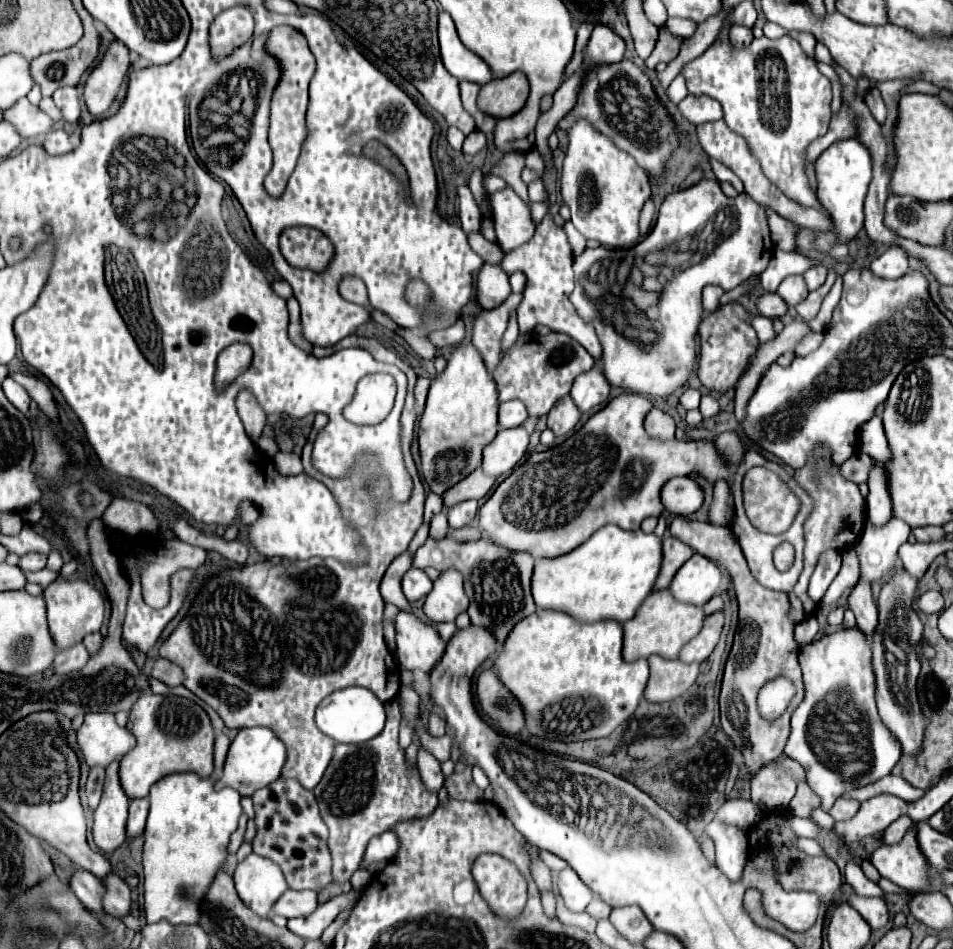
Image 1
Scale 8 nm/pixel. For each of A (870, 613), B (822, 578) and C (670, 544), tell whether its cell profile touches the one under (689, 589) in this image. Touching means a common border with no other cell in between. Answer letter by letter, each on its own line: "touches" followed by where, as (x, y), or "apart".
A: apart
B: apart
C: touches (678, 569)

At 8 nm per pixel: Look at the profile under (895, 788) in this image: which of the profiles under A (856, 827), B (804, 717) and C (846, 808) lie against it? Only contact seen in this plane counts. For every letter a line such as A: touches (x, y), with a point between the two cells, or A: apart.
A: touches (881, 794)
B: touches (870, 783)
C: touches (853, 798)

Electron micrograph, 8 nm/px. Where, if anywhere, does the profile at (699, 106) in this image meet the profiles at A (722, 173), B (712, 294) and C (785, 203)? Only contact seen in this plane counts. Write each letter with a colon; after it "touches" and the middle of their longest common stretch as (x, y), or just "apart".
A: apart
B: apart
C: touches (709, 121)

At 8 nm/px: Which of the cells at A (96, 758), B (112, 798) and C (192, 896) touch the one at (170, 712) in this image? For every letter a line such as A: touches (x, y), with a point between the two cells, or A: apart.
A: touches (135, 739)
B: touches (121, 782)
C: touches (176, 773)

